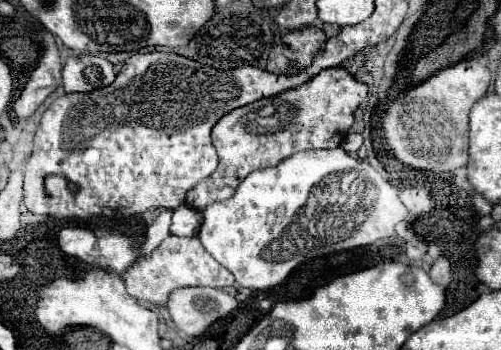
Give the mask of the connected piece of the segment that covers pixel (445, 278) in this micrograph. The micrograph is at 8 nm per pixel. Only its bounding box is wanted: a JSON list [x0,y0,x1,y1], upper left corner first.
[430,255,452,287]

